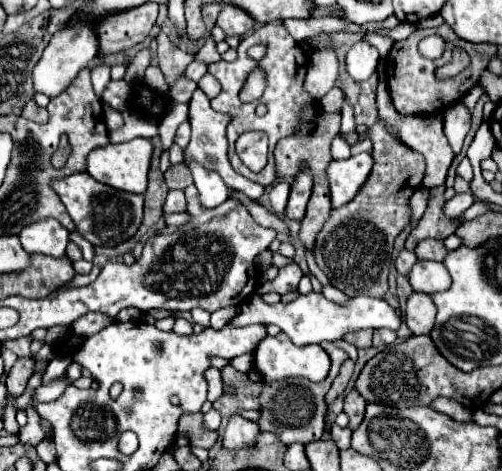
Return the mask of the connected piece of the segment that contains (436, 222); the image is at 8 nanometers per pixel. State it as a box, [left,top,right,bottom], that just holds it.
[405,186,461,250]

